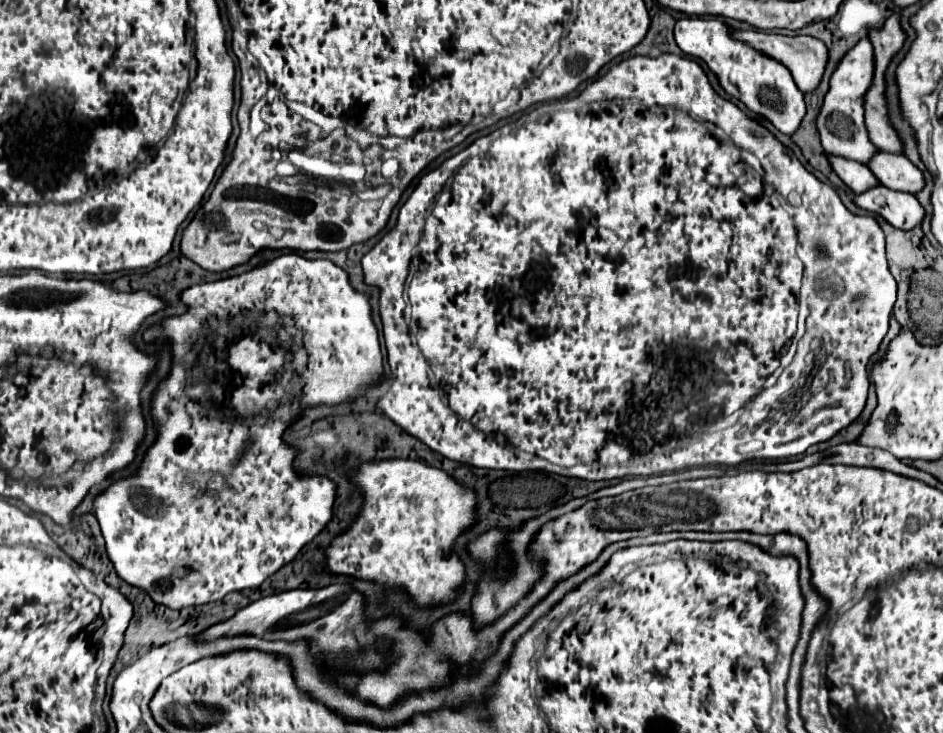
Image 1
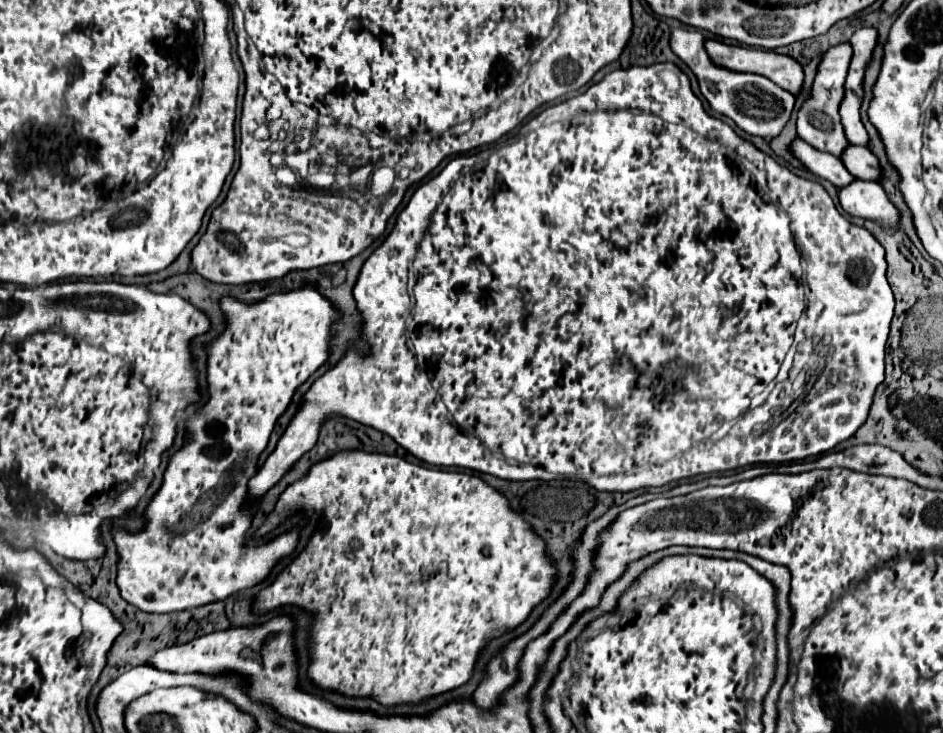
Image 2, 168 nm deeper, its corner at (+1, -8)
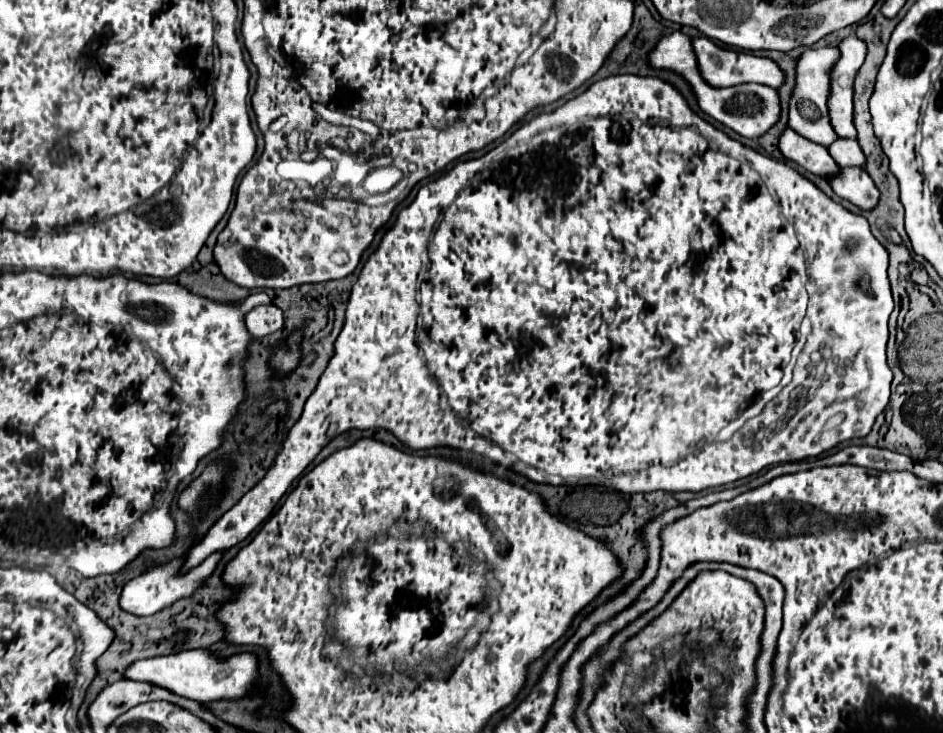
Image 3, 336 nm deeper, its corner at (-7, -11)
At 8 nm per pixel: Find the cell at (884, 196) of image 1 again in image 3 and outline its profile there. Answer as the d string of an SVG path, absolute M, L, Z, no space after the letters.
M843 167L833 177L825 177L831 185L831 189L843 197L855 203L861 209L873 209L879 199L879 191L873 185L873 179L867 177L865 169L859 167Z

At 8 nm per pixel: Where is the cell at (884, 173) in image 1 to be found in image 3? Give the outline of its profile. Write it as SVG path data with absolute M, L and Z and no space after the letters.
M835 139L827 147L829 155L835 159L839 167L863 167L865 155L861 153L861 147L855 139Z

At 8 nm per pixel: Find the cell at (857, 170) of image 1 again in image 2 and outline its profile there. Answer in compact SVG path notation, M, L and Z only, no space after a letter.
M797 138L791 144L791 150L815 176L829 180L837 188L843 188L843 186L847 186L849 182L855 180L855 176L849 174L849 170L845 168L845 164L837 156L813 150L813 146L809 146L801 138Z

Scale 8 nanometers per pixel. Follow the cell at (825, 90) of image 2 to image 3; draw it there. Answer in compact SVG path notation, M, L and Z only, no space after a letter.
M823 47L823 49L805 49L801 57L795 63L795 89L791 93L789 101L789 115L787 125L797 131L799 135L807 137L813 143L821 143L823 147L829 145L829 141L837 139L833 133L833 127L829 125L829 113L825 109L825 99L829 97L829 65L837 59L835 47Z

